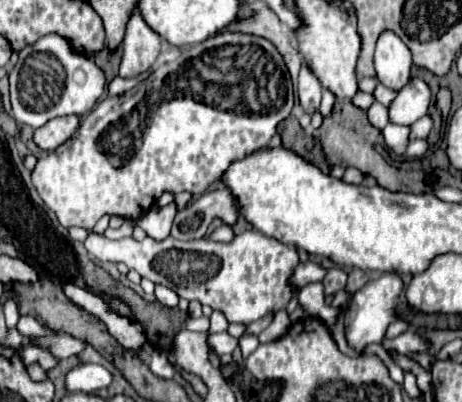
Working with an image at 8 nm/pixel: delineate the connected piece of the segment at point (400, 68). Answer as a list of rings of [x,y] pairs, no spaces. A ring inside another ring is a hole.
[[[383,32],[375,48],[377,80],[391,90],[401,90],[411,80],[411,52],[395,32]]]

